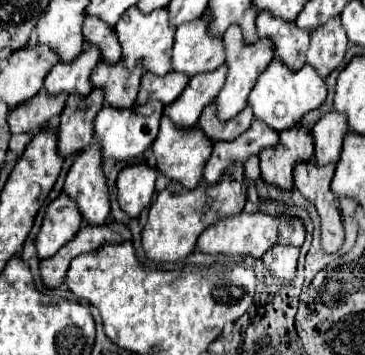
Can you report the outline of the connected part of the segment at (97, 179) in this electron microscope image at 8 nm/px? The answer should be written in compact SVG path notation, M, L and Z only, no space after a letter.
M95 142L77 156L65 180L65 192L79 204L89 224L103 224L109 216L109 190L101 164L101 148Z

